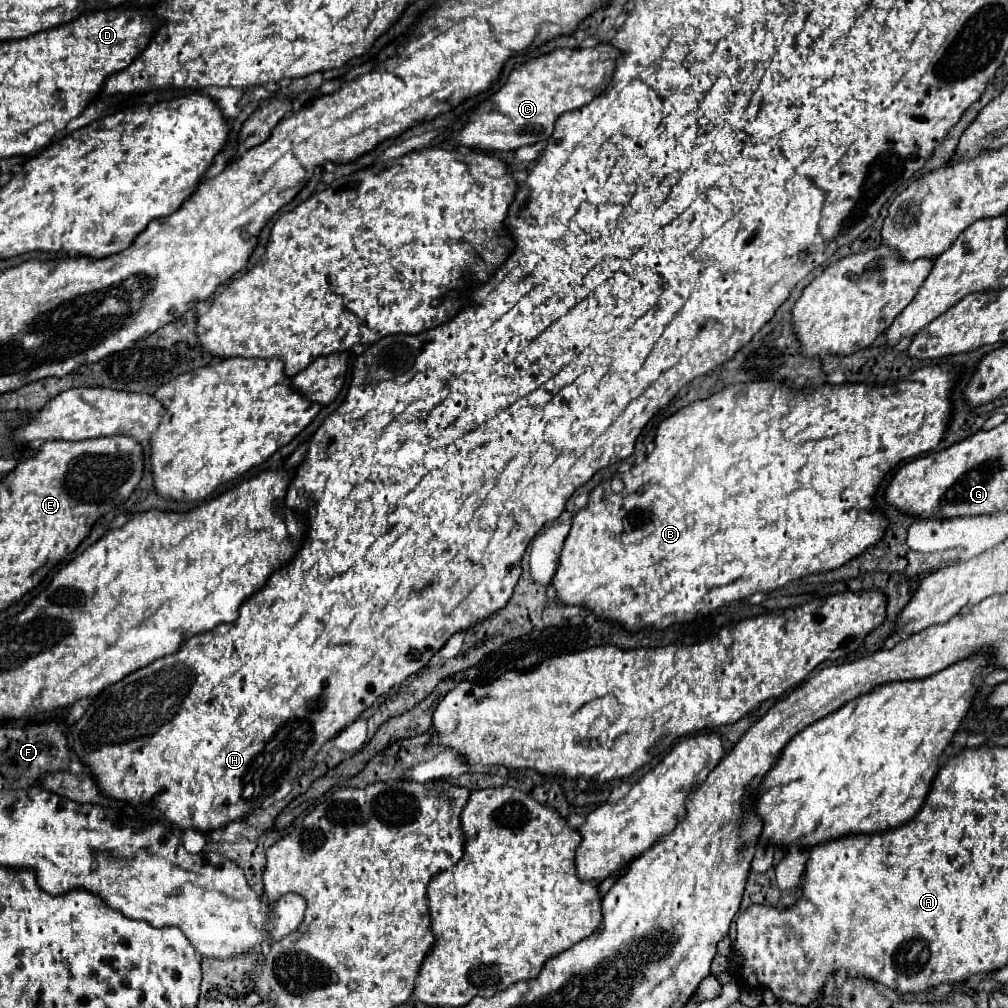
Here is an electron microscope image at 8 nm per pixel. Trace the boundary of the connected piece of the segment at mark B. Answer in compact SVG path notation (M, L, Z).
M930 365L924 367L924 383L920 381L894 381L890 385L822 385L812 391L794 391L786 385L774 383L750 383L750 385L732 385L712 395L710 399L696 401L670 419L666 419L656 433L654 451L644 459L644 463L632 467L624 477L624 491L614 493L610 481L600 483L588 499L588 505L580 509L572 521L570 533L564 541L558 569L552 577L552 589L556 591L556 599L564 605L580 605L586 611L600 615L604 619L612 619L626 627L628 631L638 631L642 627L658 627L668 629L676 623L692 623L696 615L710 613L722 605L728 605L738 599L752 597L754 593L770 593L778 587L784 587L790 581L802 579L806 575L832 571L842 567L852 557L860 555L866 547L878 543L884 535L888 521L874 509L872 497L882 481L882 477L894 469L898 463L918 457L922 453L932 451L950 421L950 389L954 385L954 369L948 365Z

